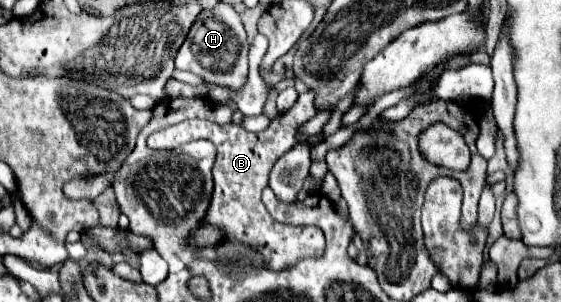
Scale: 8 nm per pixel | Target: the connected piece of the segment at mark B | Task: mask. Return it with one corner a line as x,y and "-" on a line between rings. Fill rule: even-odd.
305,91
299,95
299,99
289,111
279,113
271,121
271,125
261,133
245,131
239,125
217,125
211,121
191,119
191,121
183,121
173,127
167,127
159,131
159,135
153,133
147,143
151,149
177,149
179,145
185,145
195,139
209,139
217,147
217,161
213,167
215,191
213,191
213,201
207,211
207,217
203,219
203,225
223,227
225,239
235,239
259,249
269,269
285,269
287,265
293,265
299,259
321,257
326,244
325,237
318,227
283,225
271,219
265,205
261,203
261,191
267,187
271,165
283,153
293,149
299,141
305,141
309,145
321,143
321,135
299,133
299,127
305,121
313,119
315,113
317,113
315,93

